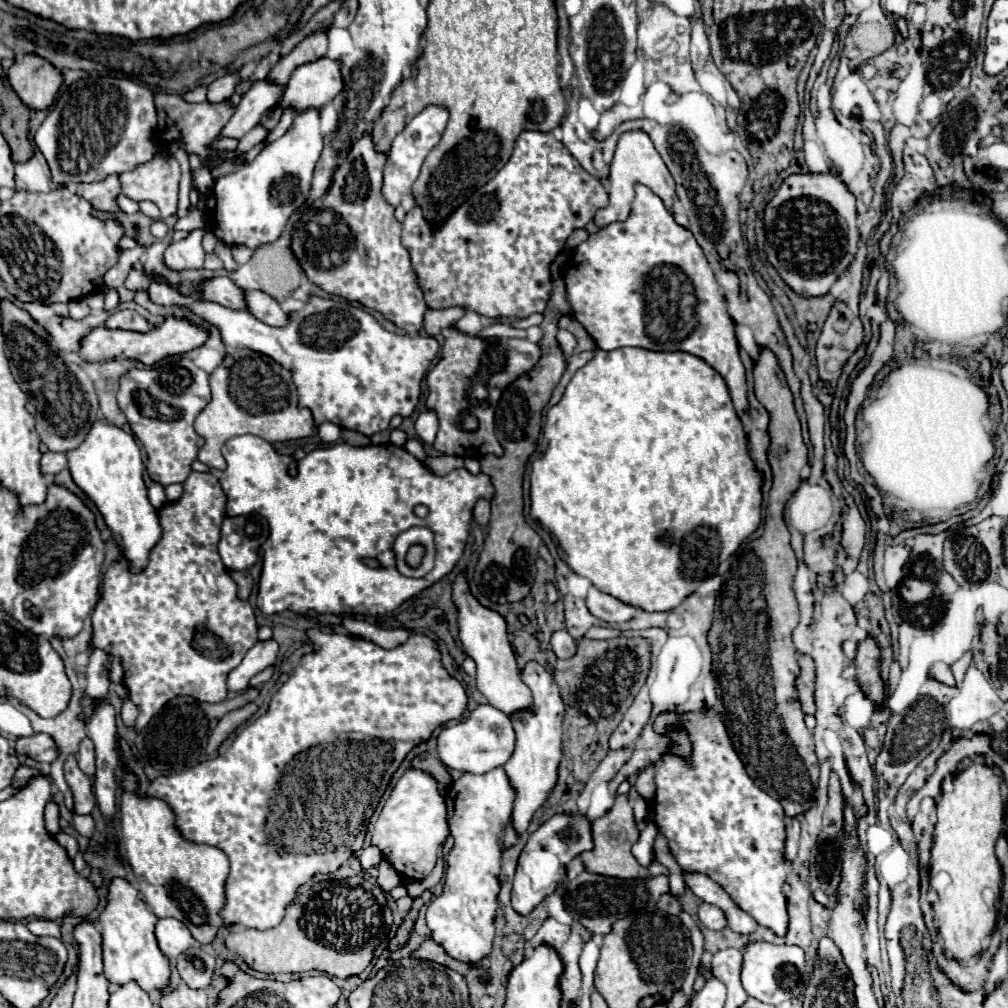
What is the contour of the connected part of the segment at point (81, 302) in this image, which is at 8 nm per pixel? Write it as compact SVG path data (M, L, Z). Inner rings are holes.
M85 298L71 300L68 303L68 308L69 308L69 316L76 320L84 318L90 312L90 308Z

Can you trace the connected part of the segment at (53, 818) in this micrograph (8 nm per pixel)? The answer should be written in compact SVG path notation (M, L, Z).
M49 800L49 804L45 806L44 820L47 830L55 836L59 832L59 806L55 800Z

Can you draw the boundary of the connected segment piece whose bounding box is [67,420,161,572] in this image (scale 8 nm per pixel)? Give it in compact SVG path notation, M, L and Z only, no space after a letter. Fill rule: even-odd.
M95 420L85 440L75 450L67 452L67 462L75 484L103 514L105 524L119 540L121 554L131 562L133 572L145 568L149 550L161 538L161 524L157 520L157 510L147 498L147 486L143 482L143 458L133 434L107 424L105 420Z

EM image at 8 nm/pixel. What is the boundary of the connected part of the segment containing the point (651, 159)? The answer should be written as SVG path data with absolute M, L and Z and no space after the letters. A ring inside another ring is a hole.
M625 132L619 138L615 158L611 164L611 174L609 174L609 206L603 210L597 210L595 214L595 226L605 228L607 224L627 220L631 214L631 202L635 198L635 184L643 184L651 188L667 206L669 212L673 212L673 196L675 196L675 182L669 170L665 168L665 162L661 160L659 152L655 150L651 138L645 132Z

